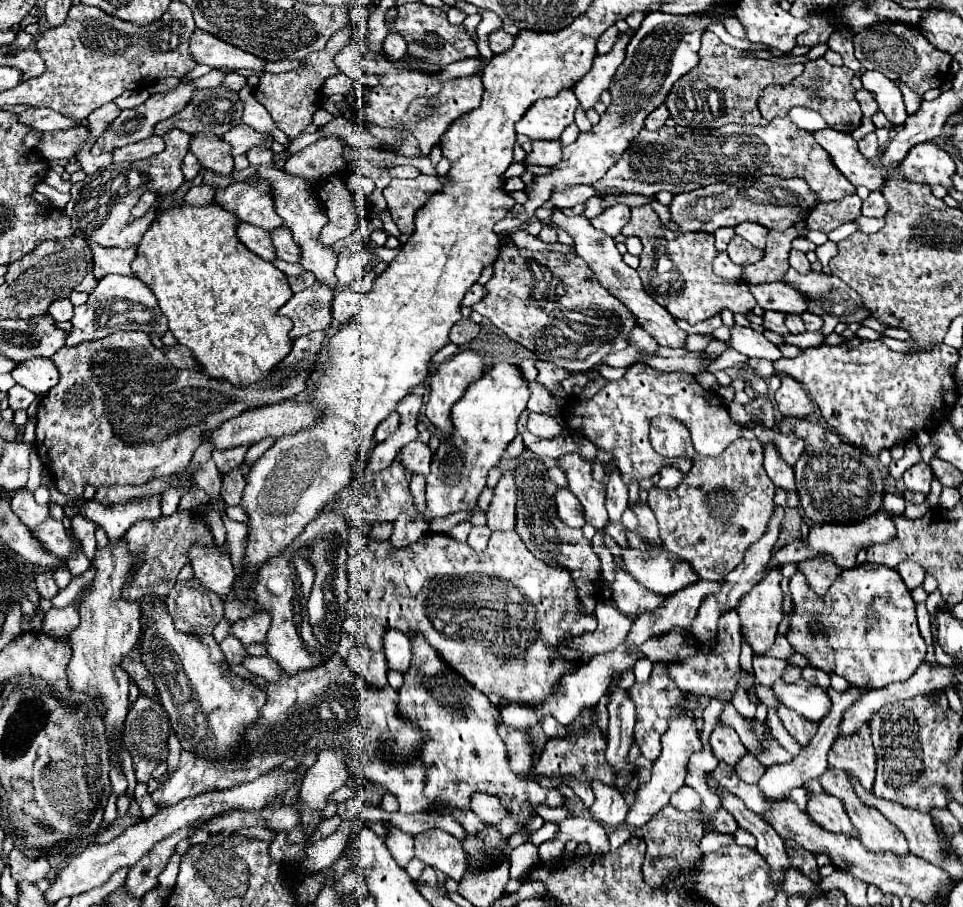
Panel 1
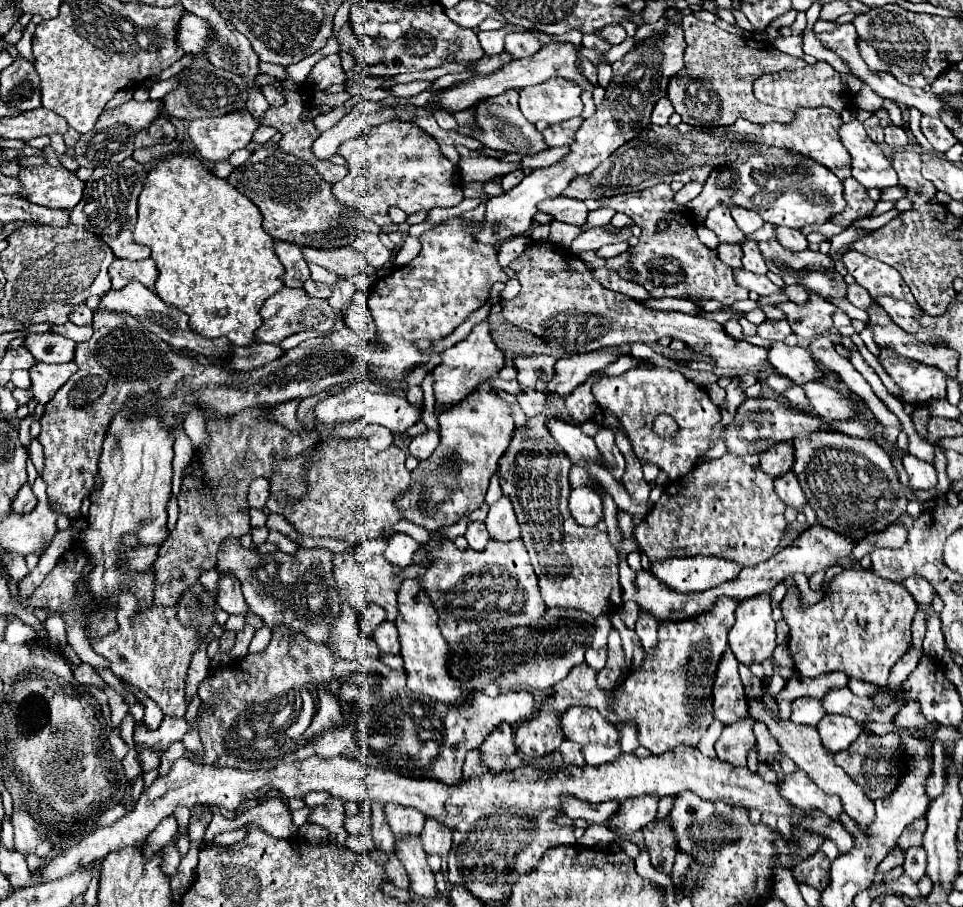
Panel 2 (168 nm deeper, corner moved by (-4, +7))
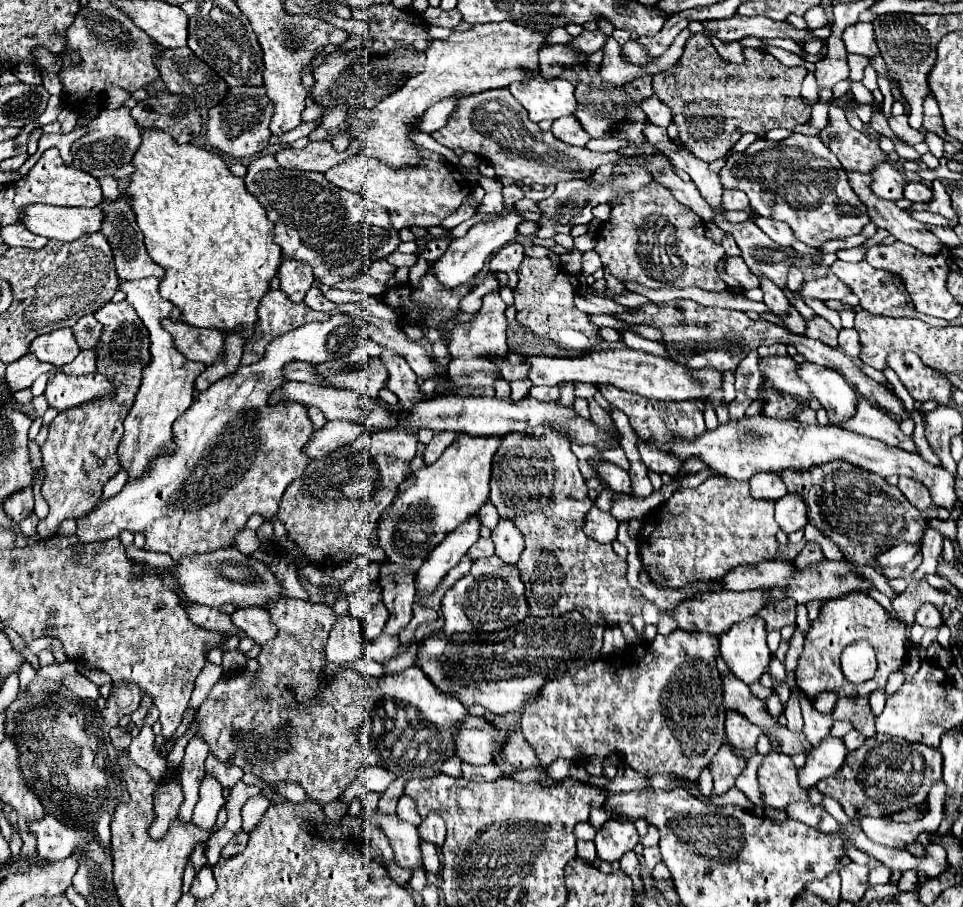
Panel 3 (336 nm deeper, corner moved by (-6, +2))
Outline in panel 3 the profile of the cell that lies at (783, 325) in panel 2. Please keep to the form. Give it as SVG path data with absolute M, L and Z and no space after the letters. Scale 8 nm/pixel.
M773 343L773 345L763 345L757 351L759 351L759 357L767 357L767 355L787 355L785 347L787 345L783 345L783 343Z

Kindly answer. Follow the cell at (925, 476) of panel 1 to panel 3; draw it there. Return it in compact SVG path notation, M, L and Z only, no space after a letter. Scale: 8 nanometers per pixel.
M899 477L897 487L901 489L901 493L909 499L913 507L927 509L931 505L931 493L925 485L921 485L921 481L915 481L911 477Z

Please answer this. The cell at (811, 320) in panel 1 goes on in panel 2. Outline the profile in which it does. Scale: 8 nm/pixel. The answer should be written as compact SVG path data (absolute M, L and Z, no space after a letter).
M809 292L809 298L803 306L785 302L785 304L777 304L777 308L781 308L787 314L793 334L805 340L823 336L833 326L831 314L835 312L835 306L821 300L815 292Z

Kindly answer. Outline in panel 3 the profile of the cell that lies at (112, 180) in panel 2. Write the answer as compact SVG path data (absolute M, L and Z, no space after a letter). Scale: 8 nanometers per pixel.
M127 191L119 193L119 199L109 201L103 197L103 201L99 203L99 209L103 211L103 225L101 225L101 233L105 235L105 239L109 241L111 249L113 249L113 257L115 257L115 267L117 267L117 275L119 279L143 279L143 277L163 277L163 267L157 265L145 251L143 245L143 233L137 227L135 221L135 213L131 209L131 201Z

